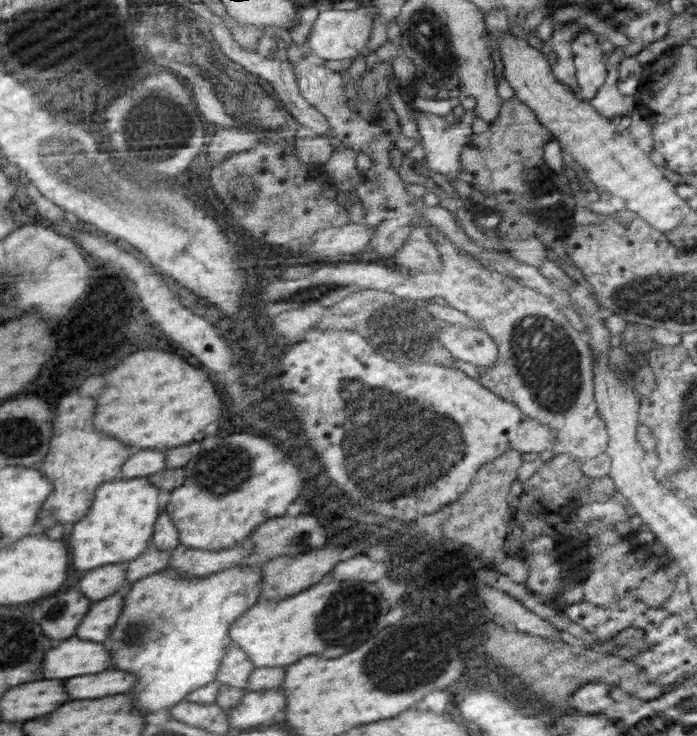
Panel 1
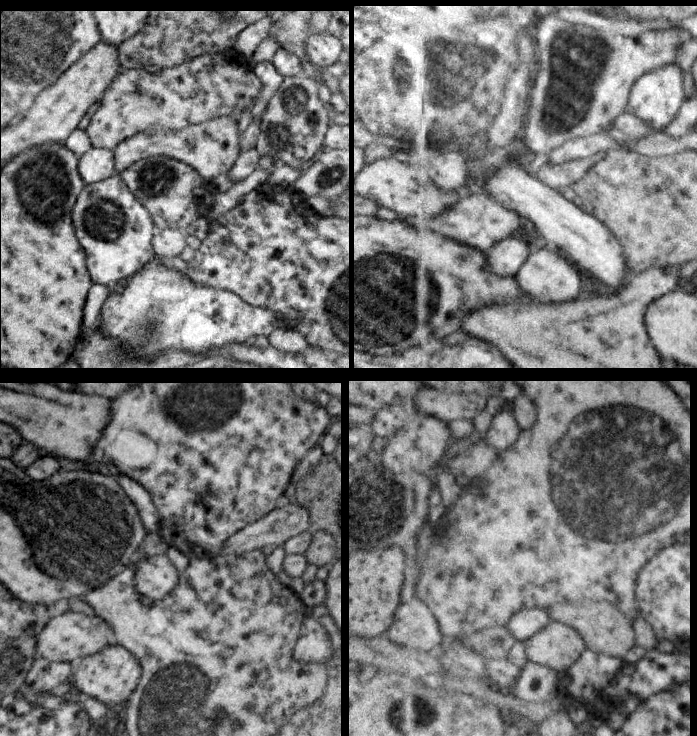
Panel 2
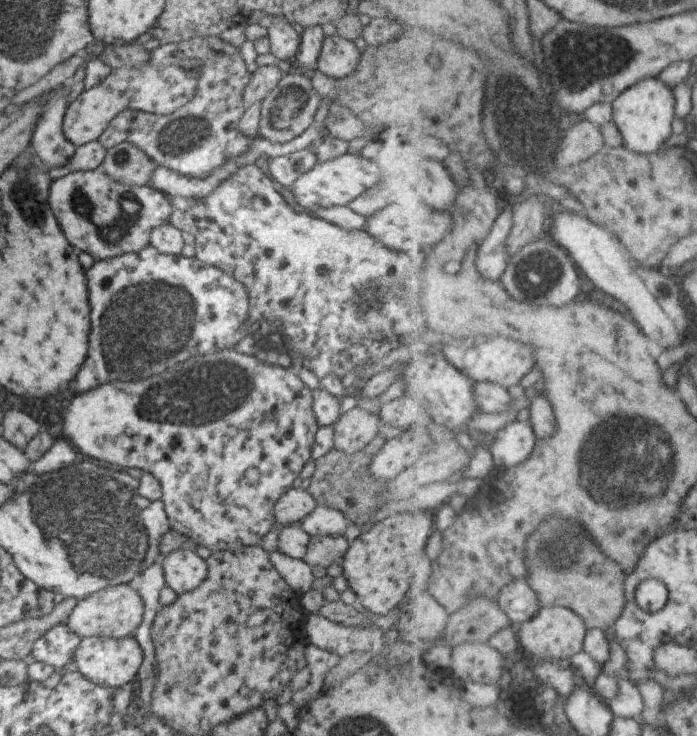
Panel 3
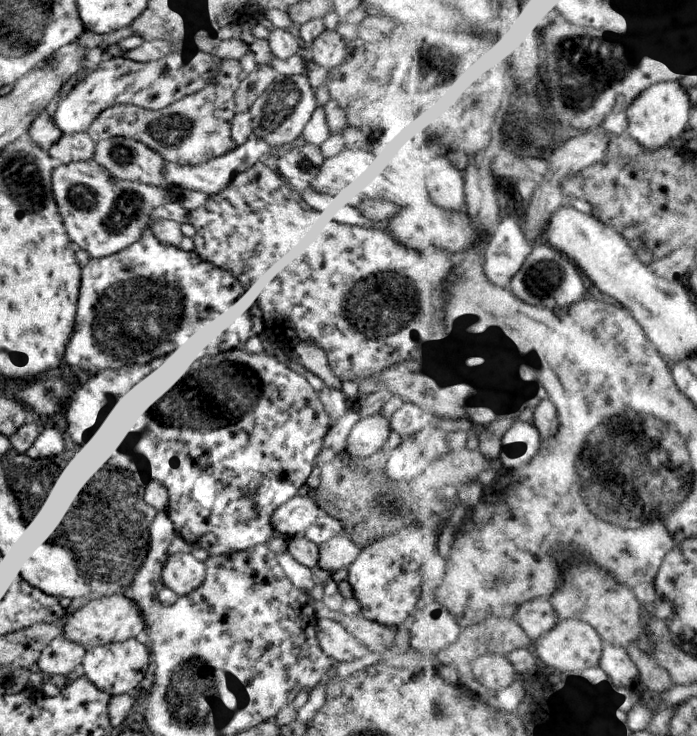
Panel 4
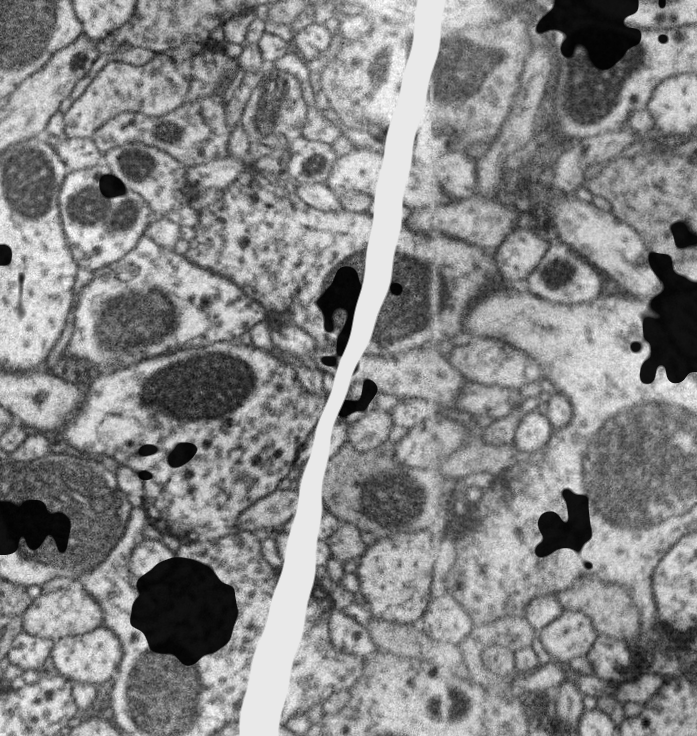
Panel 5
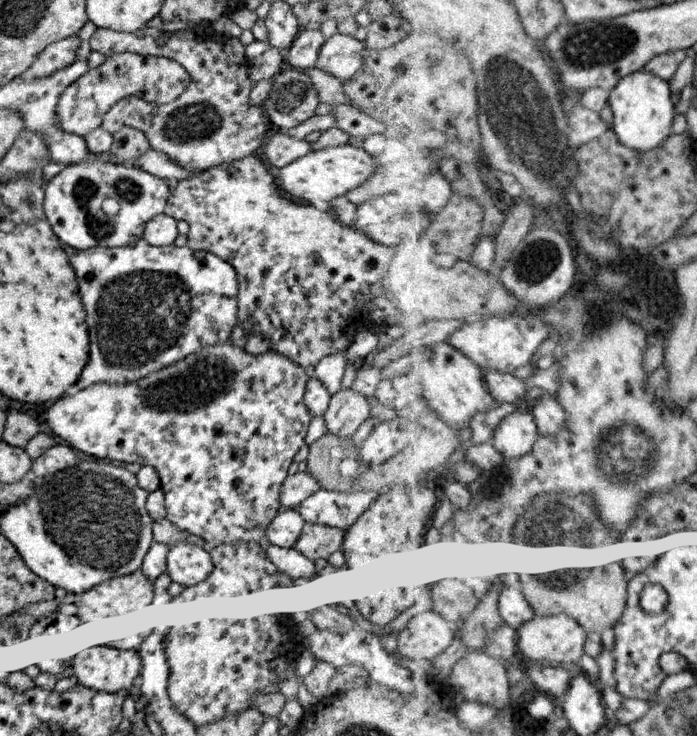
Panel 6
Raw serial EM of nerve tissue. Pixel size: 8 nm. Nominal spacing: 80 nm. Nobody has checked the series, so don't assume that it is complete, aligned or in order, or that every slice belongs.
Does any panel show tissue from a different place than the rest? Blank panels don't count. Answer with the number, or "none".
1

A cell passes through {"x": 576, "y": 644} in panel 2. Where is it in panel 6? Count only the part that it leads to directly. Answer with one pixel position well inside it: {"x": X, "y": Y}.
{"x": 557, "y": 640}

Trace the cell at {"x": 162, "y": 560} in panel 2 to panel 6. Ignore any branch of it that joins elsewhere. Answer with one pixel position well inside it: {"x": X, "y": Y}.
{"x": 187, "y": 564}

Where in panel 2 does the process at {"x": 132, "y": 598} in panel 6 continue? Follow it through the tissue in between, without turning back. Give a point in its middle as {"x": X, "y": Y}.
{"x": 68, "y": 638}

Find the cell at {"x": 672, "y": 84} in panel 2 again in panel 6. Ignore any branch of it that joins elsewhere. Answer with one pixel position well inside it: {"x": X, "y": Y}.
{"x": 643, "y": 104}

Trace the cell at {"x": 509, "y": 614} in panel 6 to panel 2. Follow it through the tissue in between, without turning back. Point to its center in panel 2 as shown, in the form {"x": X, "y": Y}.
{"x": 525, "y": 624}

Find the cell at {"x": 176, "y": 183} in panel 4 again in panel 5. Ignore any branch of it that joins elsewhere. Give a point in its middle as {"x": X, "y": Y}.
{"x": 218, "y": 175}

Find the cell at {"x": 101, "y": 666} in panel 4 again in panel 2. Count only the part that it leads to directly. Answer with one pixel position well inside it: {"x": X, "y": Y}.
{"x": 112, "y": 675}

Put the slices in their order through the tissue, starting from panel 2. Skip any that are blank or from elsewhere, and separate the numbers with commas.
2, 5, 4, 3, 6

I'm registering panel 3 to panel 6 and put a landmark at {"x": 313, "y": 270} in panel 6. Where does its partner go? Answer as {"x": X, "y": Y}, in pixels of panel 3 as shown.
{"x": 316, "y": 290}

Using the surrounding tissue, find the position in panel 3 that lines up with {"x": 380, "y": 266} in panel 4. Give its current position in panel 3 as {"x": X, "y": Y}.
{"x": 372, "y": 259}

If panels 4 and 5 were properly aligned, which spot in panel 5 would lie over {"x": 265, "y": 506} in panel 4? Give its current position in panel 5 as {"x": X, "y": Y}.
{"x": 247, "y": 498}

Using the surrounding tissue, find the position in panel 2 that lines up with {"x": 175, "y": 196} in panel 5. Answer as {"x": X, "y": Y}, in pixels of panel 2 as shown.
{"x": 183, "y": 208}

